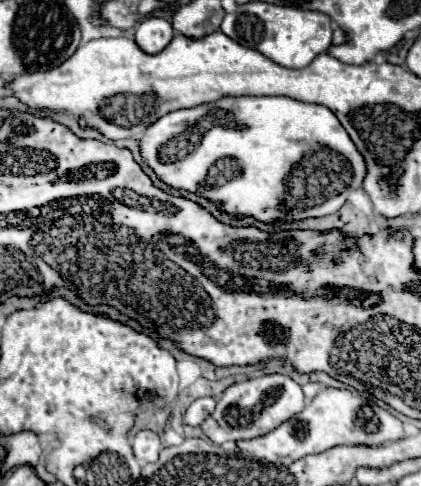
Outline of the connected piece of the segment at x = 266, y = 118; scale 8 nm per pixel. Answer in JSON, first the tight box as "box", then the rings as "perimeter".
{"box":[140,96,366,224],"perimeter":[[[226,96],[226,98],[220,98],[216,102],[206,102],[206,104],[194,106],[194,108],[168,112],[146,128],[146,132],[140,140],[140,156],[146,162],[146,166],[150,170],[154,170],[156,178],[160,182],[164,182],[166,186],[170,186],[174,190],[184,190],[184,192],[204,196],[210,204],[216,206],[216,210],[220,210],[222,214],[228,214],[234,220],[254,218],[262,224],[274,224],[276,220],[292,224],[298,220],[306,220],[306,218],[322,218],[322,216],[336,214],[344,206],[344,202],[348,200],[348,194],[354,192],[356,188],[360,188],[362,178],[366,174],[364,158],[356,150],[356,146],[350,140],[350,136],[346,134],[346,130],[340,126],[338,118],[326,106],[306,104],[306,102],[298,102],[294,98],[286,98],[286,96]]]}

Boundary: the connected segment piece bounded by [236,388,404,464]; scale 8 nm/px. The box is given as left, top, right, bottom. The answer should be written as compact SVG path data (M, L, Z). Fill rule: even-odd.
M326 388L300 414L286 420L272 432L252 438L252 440L240 440L236 444L242 452L248 452L252 458L274 464L278 460L298 460L308 454L320 454L340 444L378 446L384 442L400 440L400 438L404 438L402 422L396 416L392 416L388 410L374 404L366 394L360 394L348 388L344 390Z

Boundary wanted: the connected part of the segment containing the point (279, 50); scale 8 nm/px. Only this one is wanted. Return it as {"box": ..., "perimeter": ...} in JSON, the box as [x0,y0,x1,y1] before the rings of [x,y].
{"box":[220,2,332,68],"perimeter":[[[248,2],[244,6],[238,6],[234,12],[226,14],[220,30],[240,46],[254,48],[280,66],[304,68],[308,66],[308,62],[312,62],[312,58],[326,52],[332,44],[330,22],[330,16],[322,12],[298,10],[266,2]]]}

